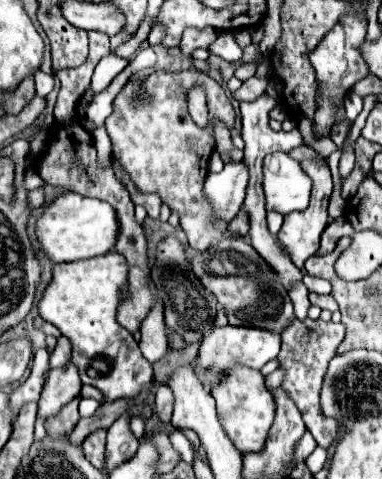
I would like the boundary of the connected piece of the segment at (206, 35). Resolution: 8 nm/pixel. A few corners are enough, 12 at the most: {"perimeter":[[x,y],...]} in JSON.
{"perimeter":[[186,28],[178,46],[190,60],[200,46],[208,48],[216,40],[214,28]]}

